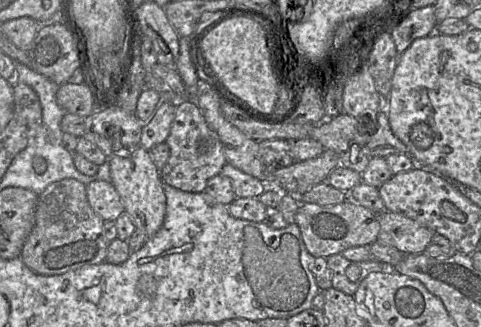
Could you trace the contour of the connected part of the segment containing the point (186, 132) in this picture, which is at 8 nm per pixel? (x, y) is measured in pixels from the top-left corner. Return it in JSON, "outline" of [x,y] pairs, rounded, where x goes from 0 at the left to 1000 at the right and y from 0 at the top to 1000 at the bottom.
{"outline":[[[368,306],[364,358],[343,434],[353,453],[353,477],[333,535],[341,560],[376,584],[424,587],[432,547],[457,532],[470,502],[457,422],[432,385],[405,306]]]}

